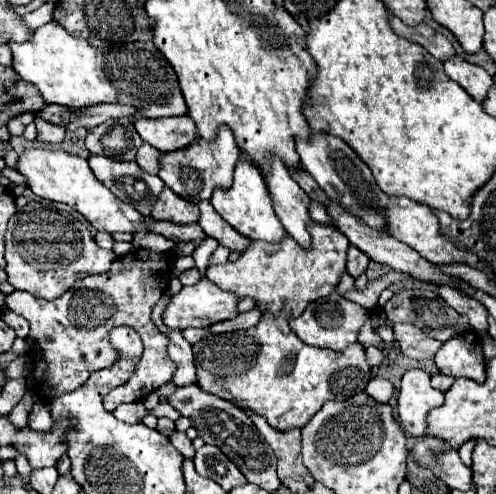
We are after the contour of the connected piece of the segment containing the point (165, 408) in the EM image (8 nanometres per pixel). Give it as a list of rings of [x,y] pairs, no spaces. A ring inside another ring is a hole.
[[[168,402],[160,403],[155,409],[151,410],[151,413],[158,418],[167,417],[172,419],[172,421],[176,421],[181,416]]]

